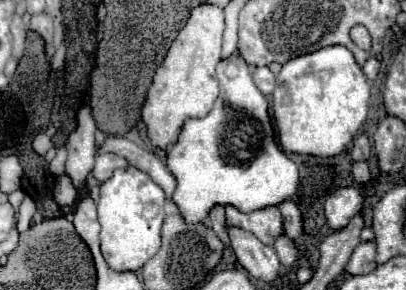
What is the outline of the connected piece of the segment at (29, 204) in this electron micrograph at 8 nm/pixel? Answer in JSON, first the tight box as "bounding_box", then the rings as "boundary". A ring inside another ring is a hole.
{"bounding_box":[18,196,36,234],"boundary":[[[26,196],[26,198],[22,200],[18,212],[20,212],[20,214],[18,214],[18,232],[22,234],[22,232],[26,232],[26,230],[30,228],[30,220],[32,220],[32,216],[34,216],[34,212],[36,212],[34,200]]]}

